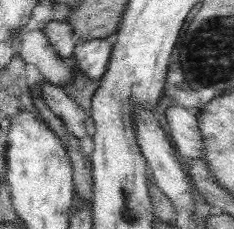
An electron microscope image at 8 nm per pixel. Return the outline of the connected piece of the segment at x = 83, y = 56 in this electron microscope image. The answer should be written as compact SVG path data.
M105 38L93 39L74 46L71 62L79 73L83 73L91 81L95 81L103 75L108 62L108 55L109 43Z

